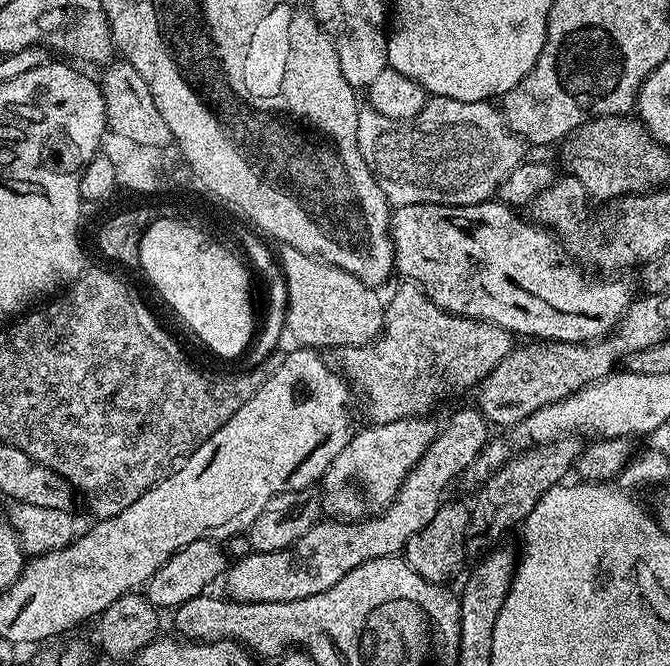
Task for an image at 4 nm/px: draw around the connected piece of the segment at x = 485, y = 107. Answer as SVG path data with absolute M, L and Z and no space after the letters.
M432 96L413 121L396 120L393 124L378 122L370 128L368 150L368 124L358 130L358 150L366 152L366 166L371 168L382 194L393 209L415 204L449 204L470 206L491 200L497 195L501 182L525 159L525 141L514 136L504 121L501 109L495 103L458 102L445 96Z

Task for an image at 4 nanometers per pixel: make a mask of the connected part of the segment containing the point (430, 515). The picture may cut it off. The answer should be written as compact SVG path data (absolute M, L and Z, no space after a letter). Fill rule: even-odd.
M471 406L471 408L458 409L437 431L434 442L430 442L424 457L406 474L406 478L400 484L400 489L396 491L395 500L388 505L385 511L359 522L341 522L328 518L323 521L325 524L313 523L305 528L302 538L298 538L298 542L294 542L288 548L273 552L249 551L247 556L239 557L227 569L227 595L231 599L241 600L244 604L294 602L302 598L310 598L314 594L322 594L322 590L330 590L330 586L334 586L334 582L338 582L338 578L350 574L350 570L354 570L354 566L362 566L362 562L370 562L370 558L382 558L403 553L404 545L407 544L409 538L427 526L434 518L436 511L440 509L440 505L445 499L444 487L455 476L460 476L463 472L465 475L471 469L473 462L480 457L481 450L490 439L490 431L488 432L488 430L490 430L490 424L479 408Z

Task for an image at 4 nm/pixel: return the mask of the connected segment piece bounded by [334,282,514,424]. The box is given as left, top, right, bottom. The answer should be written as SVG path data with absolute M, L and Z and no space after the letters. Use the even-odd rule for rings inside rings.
M404 282L404 285L393 294L392 301L387 301L384 309L384 329L381 330L379 336L377 336L371 344L357 344L355 346L335 349L334 356L336 356L336 361L334 360L334 364L340 375L348 381L349 385L351 385L357 393L359 393L358 391L364 392L364 400L368 403L369 421L371 421L372 424L385 424L386 422L405 420L411 416L424 416L425 414L431 413L428 411L430 411L439 400L446 399L451 392L460 392L463 388L470 387L471 384L471 388L479 385L481 380L494 371L499 363L512 352L514 349L514 342L512 342L512 340L514 341L513 333L508 332L505 328L488 324L484 320L471 320L469 316L456 316L452 312L443 312L433 300L429 300L428 297L424 295L423 291L421 291L417 285L411 282Z

